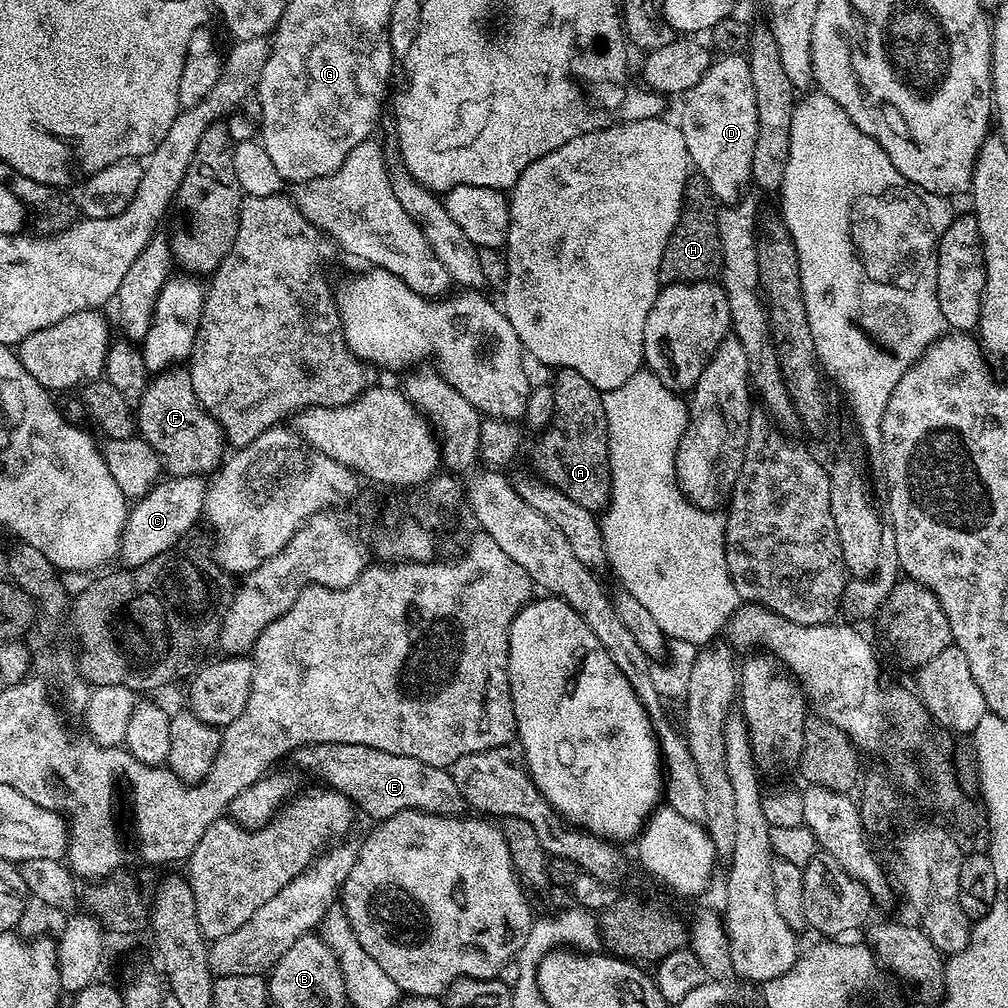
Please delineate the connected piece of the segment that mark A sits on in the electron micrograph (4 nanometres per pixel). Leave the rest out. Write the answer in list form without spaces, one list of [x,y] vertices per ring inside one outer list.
[[[559,369],[555,373],[556,381],[551,381],[554,398],[554,414],[552,423],[544,429],[536,444],[536,453],[532,456],[535,475],[545,484],[557,488],[566,494],[566,498],[574,498],[578,506],[586,506],[586,510],[600,514],[607,508],[612,498],[612,471],[608,461],[608,423],[604,413],[604,397],[593,384],[586,382],[578,370]]]

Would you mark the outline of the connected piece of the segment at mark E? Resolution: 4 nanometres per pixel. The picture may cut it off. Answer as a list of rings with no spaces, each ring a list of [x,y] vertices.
[[[307,744],[301,748],[295,748],[294,751],[290,753],[290,761],[291,760],[293,764],[291,767],[293,769],[301,768],[304,772],[314,772],[316,775],[321,776],[321,778],[324,779],[321,781],[323,781],[327,787],[334,788],[343,796],[347,796],[359,811],[361,808],[366,815],[373,816],[373,821],[376,822],[388,820],[391,816],[399,812],[429,812],[435,816],[460,816],[463,815],[467,809],[467,804],[462,798],[461,791],[458,790],[457,783],[453,780],[451,771],[449,769],[439,768],[438,766],[430,766],[430,762],[418,762],[418,758],[406,758],[402,754],[386,754],[386,750],[374,750],[370,746],[358,746],[357,744]]]

